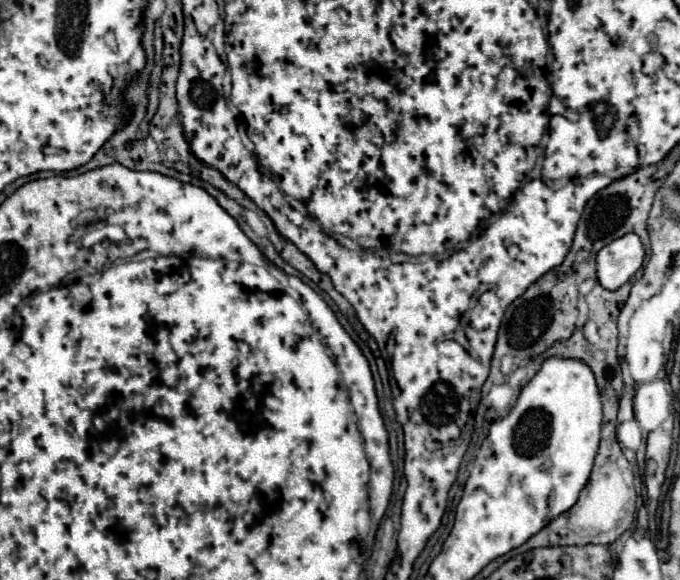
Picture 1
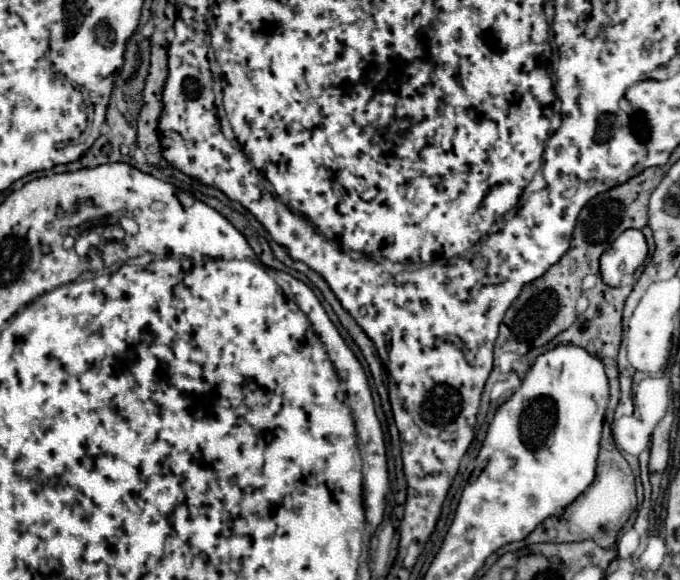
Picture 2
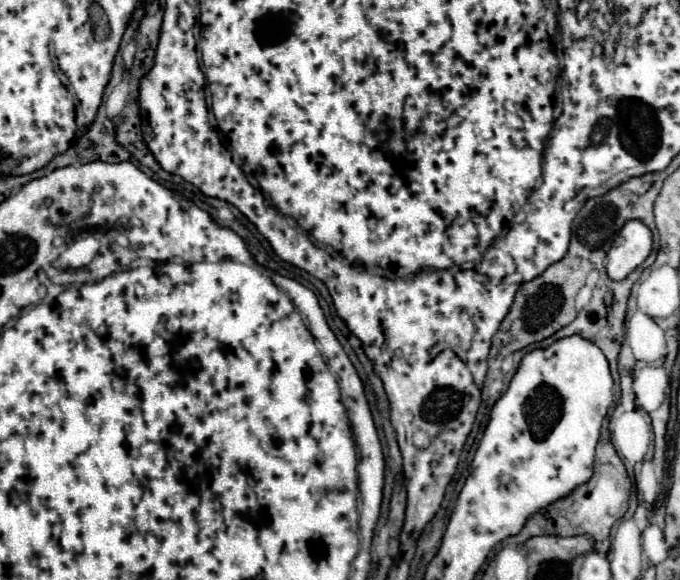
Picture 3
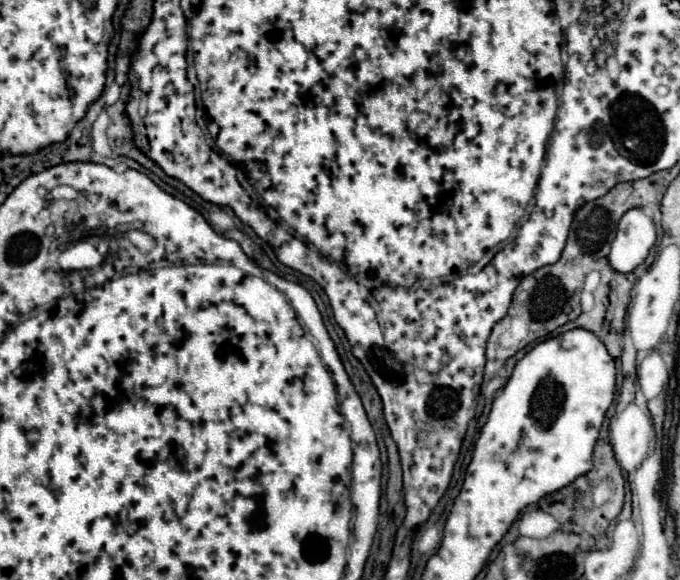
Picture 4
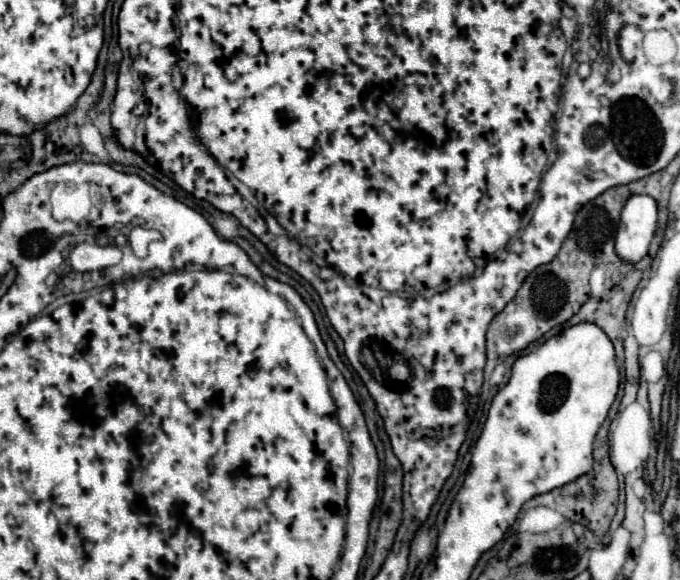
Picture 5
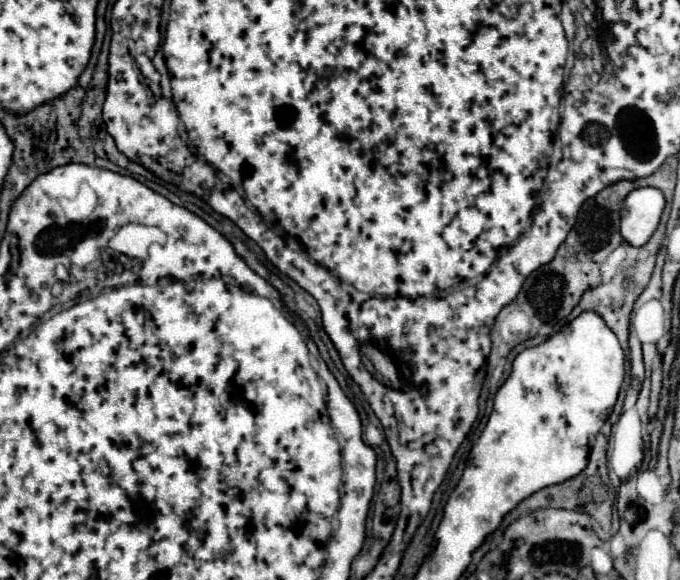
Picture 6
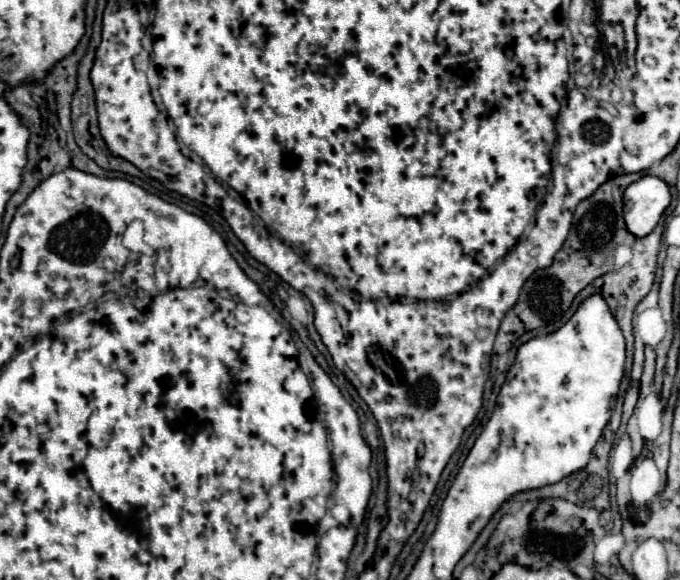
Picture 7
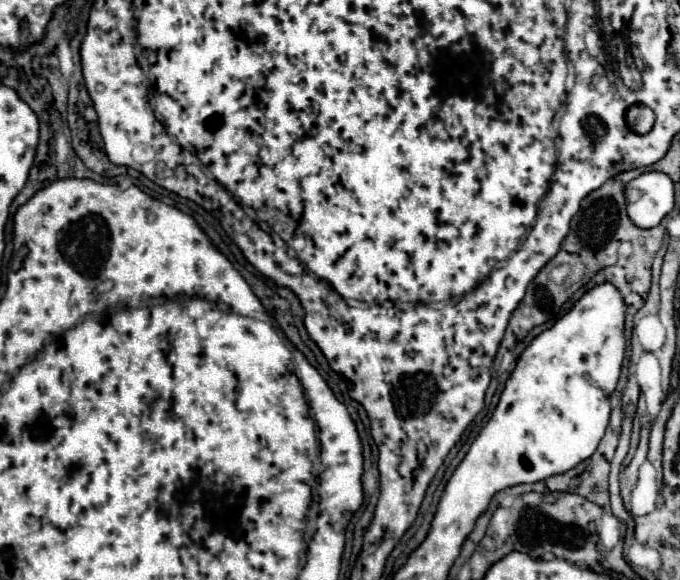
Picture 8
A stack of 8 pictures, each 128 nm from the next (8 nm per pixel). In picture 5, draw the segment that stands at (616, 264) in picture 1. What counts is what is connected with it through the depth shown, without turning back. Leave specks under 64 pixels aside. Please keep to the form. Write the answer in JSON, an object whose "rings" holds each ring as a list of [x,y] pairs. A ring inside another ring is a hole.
{"rings":[[[632,196],[620,218],[616,232],[616,254],[622,262],[638,262],[648,254],[648,246],[656,232],[658,206],[650,196]]]}

